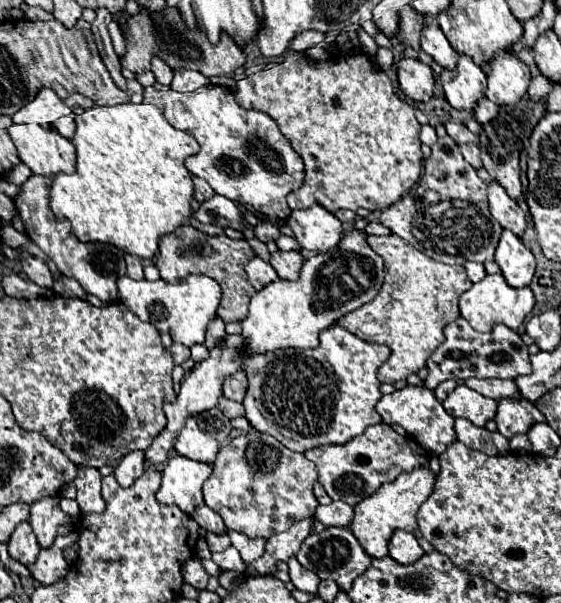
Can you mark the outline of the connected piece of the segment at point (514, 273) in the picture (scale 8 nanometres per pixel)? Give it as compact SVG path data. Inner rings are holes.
M504 229L500 237L500 243L496 247L496 263L512 287L530 285L536 271L536 259L532 251L510 229Z

